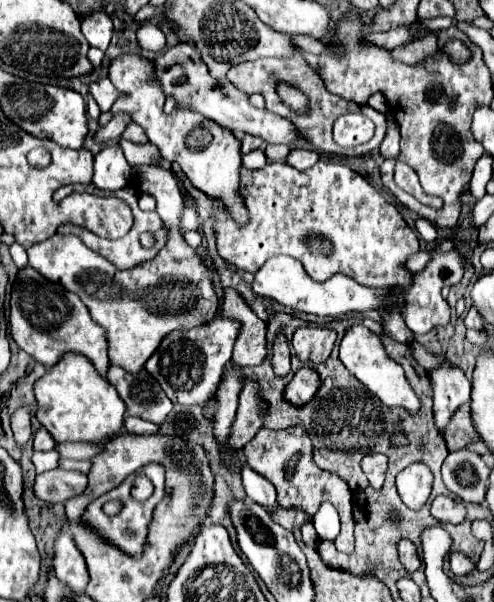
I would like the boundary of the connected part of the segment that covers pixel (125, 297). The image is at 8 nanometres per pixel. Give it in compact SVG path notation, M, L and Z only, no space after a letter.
M137 166L133 168L133 176L139 190L157 200L157 214L169 228L169 240L153 260L147 260L133 270L111 272L109 268L113 266L101 266L101 254L89 250L81 238L73 234L55 234L27 250L29 264L39 270L39 274L69 292L75 292L83 304L87 304L91 318L105 328L109 362L127 372L139 372L157 350L163 336L177 328L193 328L205 320L211 320L219 308L211 268L179 234L183 204L175 186L175 176L157 166Z

